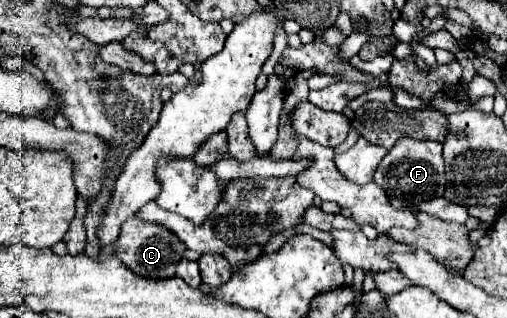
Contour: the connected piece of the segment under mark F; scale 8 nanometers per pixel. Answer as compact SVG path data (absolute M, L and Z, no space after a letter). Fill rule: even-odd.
M399 138L389 154L381 160L373 182L383 188L393 208L417 208L421 202L439 198L443 194L443 158L439 142L417 142L413 138Z

